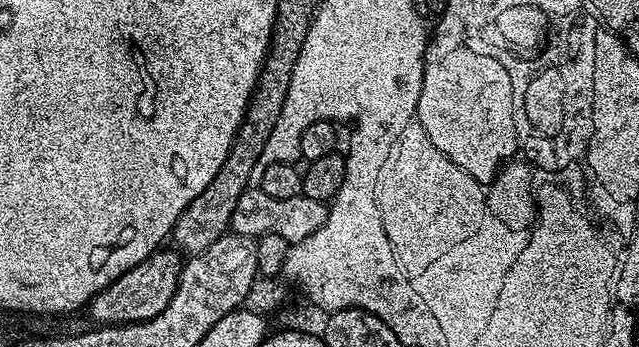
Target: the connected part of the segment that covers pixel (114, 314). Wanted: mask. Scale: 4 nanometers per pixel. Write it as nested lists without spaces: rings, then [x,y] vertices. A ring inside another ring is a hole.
[[[157,249],[153,255],[146,257],[146,261],[122,273],[122,277],[106,285],[106,289],[102,289],[93,297],[86,307],[87,313],[92,314],[93,324],[144,323],[147,319],[158,317],[158,313],[162,313],[166,305],[170,305],[170,297],[174,297],[176,285],[180,280],[182,259],[175,250],[172,250],[173,252],[164,250]]]

